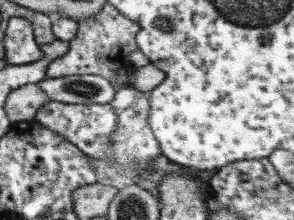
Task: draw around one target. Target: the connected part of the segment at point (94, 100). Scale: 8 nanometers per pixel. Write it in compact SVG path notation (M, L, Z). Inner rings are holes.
M90 74L48 78L39 82L50 101L69 104L109 104L116 89L105 77Z

